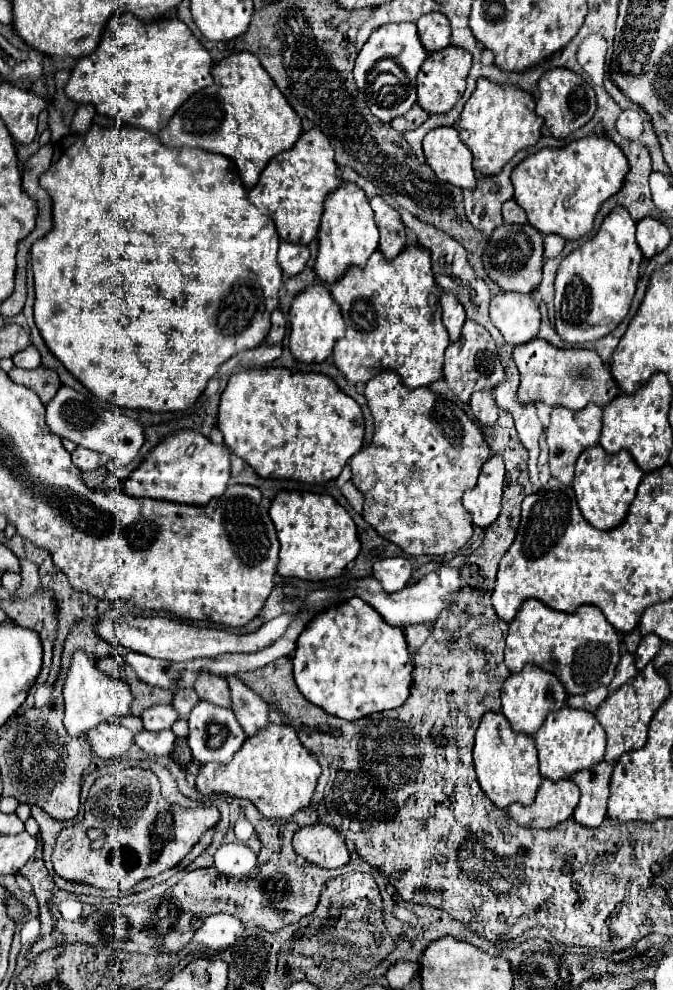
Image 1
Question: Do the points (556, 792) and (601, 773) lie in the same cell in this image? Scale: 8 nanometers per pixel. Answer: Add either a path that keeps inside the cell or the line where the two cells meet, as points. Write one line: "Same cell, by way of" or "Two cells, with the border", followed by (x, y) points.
Two cells, with the border (571, 778), (571, 781), (573, 781), (573, 783), (577, 785), (580, 791), (579, 805), (577, 805), (577, 808), (575, 809), (572, 818)

